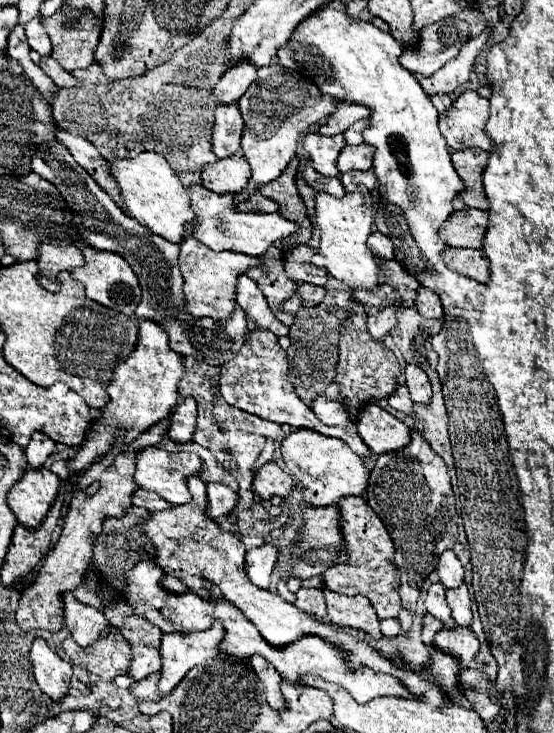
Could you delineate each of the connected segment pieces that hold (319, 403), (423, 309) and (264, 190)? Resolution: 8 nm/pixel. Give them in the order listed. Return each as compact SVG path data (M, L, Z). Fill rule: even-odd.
M319 396L315 402L313 402L313 412L317 414L317 418L327 424L327 426L349 426L349 414L345 412L343 404L341 402L335 402L335 400L327 400L325 396Z
M421 288L421 292L417 292L417 304L415 308L419 310L421 316L425 318L443 318L443 308L441 308L441 300L439 296L429 290L429 288Z
M293 158L293 162L285 168L285 172L269 182L269 184L261 184L259 192L267 198L277 200L279 204L279 212L289 218L289 220L297 220L297 224L303 224L303 232L299 232L297 236L289 238L289 244L307 244L311 238L311 222L307 218L307 210L305 204L301 200L301 194L295 186L295 176L297 176L297 166L299 166L299 158Z

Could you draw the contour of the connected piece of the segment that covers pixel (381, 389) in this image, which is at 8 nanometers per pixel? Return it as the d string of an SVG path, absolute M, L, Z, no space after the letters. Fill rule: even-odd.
M355 304L349 324L345 324L345 330L341 332L339 364L337 364L337 376L335 376L335 382L339 384L343 394L343 404L359 410L367 406L373 398L387 398L395 390L397 376L401 374L395 354L389 348L385 348L381 342L371 338L365 320L367 320L365 310L361 308L361 304Z

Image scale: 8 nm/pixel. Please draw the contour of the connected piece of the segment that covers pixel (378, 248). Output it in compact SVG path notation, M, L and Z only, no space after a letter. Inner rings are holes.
M373 232L369 236L369 248L371 248L371 252L373 252L375 258L393 260L393 242L391 242L391 238L387 238L381 232Z

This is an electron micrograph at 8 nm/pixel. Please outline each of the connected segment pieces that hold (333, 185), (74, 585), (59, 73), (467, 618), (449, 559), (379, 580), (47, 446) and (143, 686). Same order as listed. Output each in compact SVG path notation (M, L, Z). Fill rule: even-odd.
M311 166L305 168L305 180L307 180L313 188L317 188L317 190L321 190L321 192L329 192L329 194L333 194L333 196L345 194L339 178L325 178L325 176L321 176L319 172L315 172Z
M169 418L157 422L155 426L151 426L143 434L139 434L133 442L123 444L123 446L115 446L109 454L105 454L99 462L95 462L85 472L85 476L81 476L77 480L77 490L73 492L63 532L61 532L57 544L45 556L45 562L39 568L37 578L31 584L27 584L21 592L21 600L19 600L19 606L17 606L15 620L17 620L17 624L23 632L29 632L29 630L59 632L65 626L63 596L67 592L75 592L83 584L83 580L85 580L85 576L91 568L93 544L95 544L97 536L103 532L103 522L107 518L125 516L129 512L129 508L133 506L131 498L139 490L139 484L133 478L133 474L135 474L135 454L141 452L141 448L157 446L161 442L161 438L165 436L167 428L169 428ZM93 482L99 482L99 490L89 496L85 490Z
M41 56L39 68L59 86L59 88L71 88L71 84L77 84L77 80L73 80L73 76L69 72L65 72L61 68L61 64L57 64L57 60L53 60L51 56Z
M465 584L457 592L447 590L447 604L451 608L453 628L461 628L461 626L471 624L471 618L473 618L471 616L471 600L469 600L469 592L467 592Z
M453 550L441 554L439 564L437 564L437 572L439 572L441 582L447 588L459 588L463 582L463 566L461 566L459 558L453 554Z
M347 496L345 500L339 500L337 506L341 508L341 530L349 552L349 564L329 568L323 574L325 586L345 596L353 596L353 594L367 596L381 620L397 618L401 610L401 600L399 600L401 582L397 576L397 564L393 562L395 548L389 532L385 530L379 516L373 512L373 508L369 508L365 498Z
M35 432L28 446L25 448L27 462L31 468L41 468L45 460L53 454L55 442L49 440L42 432Z
M155 672L153 676L137 682L129 692L135 700L151 700L151 702L159 702L161 700L161 692L157 690L157 684L159 684L159 678L161 678L161 672Z

